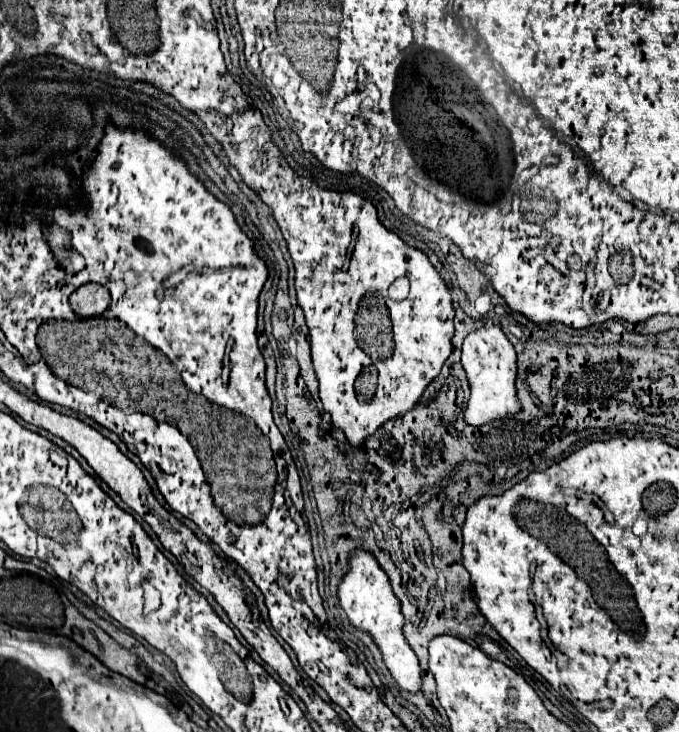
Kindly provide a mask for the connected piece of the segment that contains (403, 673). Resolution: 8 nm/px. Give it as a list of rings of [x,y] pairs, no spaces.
[[[357,543],[357,549],[349,557],[349,571],[343,575],[343,579],[337,587],[337,595],[339,595],[339,603],[341,603],[343,611],[349,617],[349,623],[357,631],[367,633],[373,639],[373,643],[379,647],[383,663],[389,669],[395,683],[399,685],[399,689],[405,693],[411,693],[411,695],[419,693],[421,685],[423,685],[423,679],[421,679],[423,671],[419,667],[419,659],[417,659],[415,651],[411,649],[411,645],[407,643],[405,633],[403,633],[405,617],[401,613],[401,601],[393,593],[389,575],[385,575],[385,571],[377,563],[375,555],[367,549],[363,549],[361,543]]]

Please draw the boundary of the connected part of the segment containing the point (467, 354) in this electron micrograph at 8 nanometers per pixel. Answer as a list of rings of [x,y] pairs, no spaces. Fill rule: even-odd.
[[[499,325],[481,327],[465,337],[461,365],[467,373],[467,381],[471,387],[471,397],[465,409],[465,421],[469,425],[477,427],[497,419],[515,417],[517,411],[521,411],[521,401],[517,399],[517,389],[515,389],[517,353]]]

